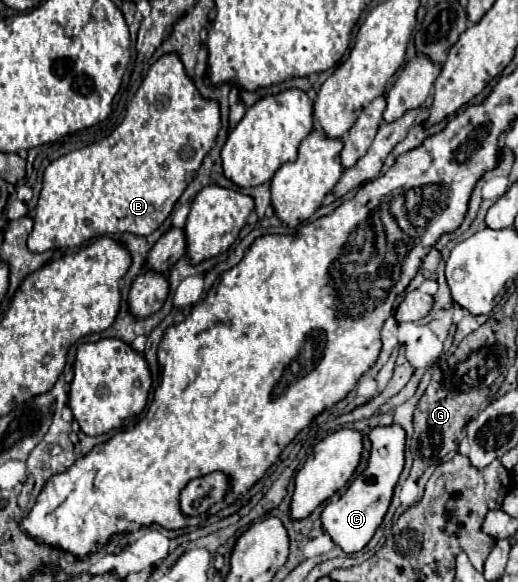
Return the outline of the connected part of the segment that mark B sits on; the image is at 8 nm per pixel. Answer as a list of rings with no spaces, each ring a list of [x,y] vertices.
[[[177,53],[163,55],[151,65],[147,77],[127,107],[125,119],[109,137],[101,139],[101,143],[75,149],[55,159],[45,169],[39,203],[35,207],[33,231],[27,239],[29,251],[43,253],[49,249],[73,249],[95,237],[115,233],[151,235],[169,217],[173,205],[197,175],[203,157],[215,143],[219,127],[219,103],[205,101],[199,95],[193,81],[185,75]]]

